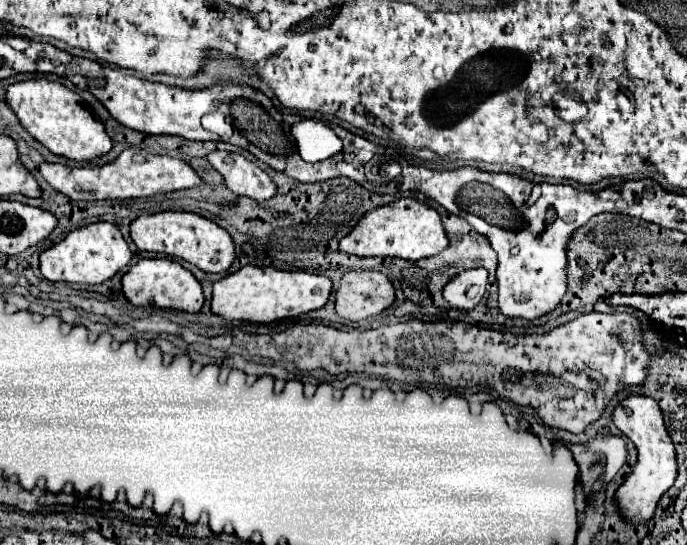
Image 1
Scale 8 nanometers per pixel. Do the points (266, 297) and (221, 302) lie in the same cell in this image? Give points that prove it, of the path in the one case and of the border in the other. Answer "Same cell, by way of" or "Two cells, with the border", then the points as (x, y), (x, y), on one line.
Same cell, by way of (244, 297)

